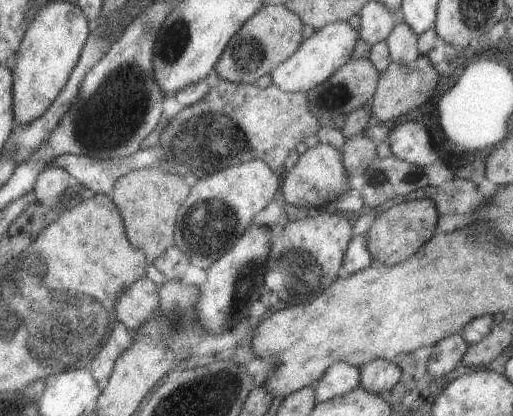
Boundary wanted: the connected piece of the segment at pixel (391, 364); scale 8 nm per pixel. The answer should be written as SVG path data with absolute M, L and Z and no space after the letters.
M375 359L364 363L360 368L360 386L371 393L381 395L385 391L391 391L400 381L402 369L396 361Z

